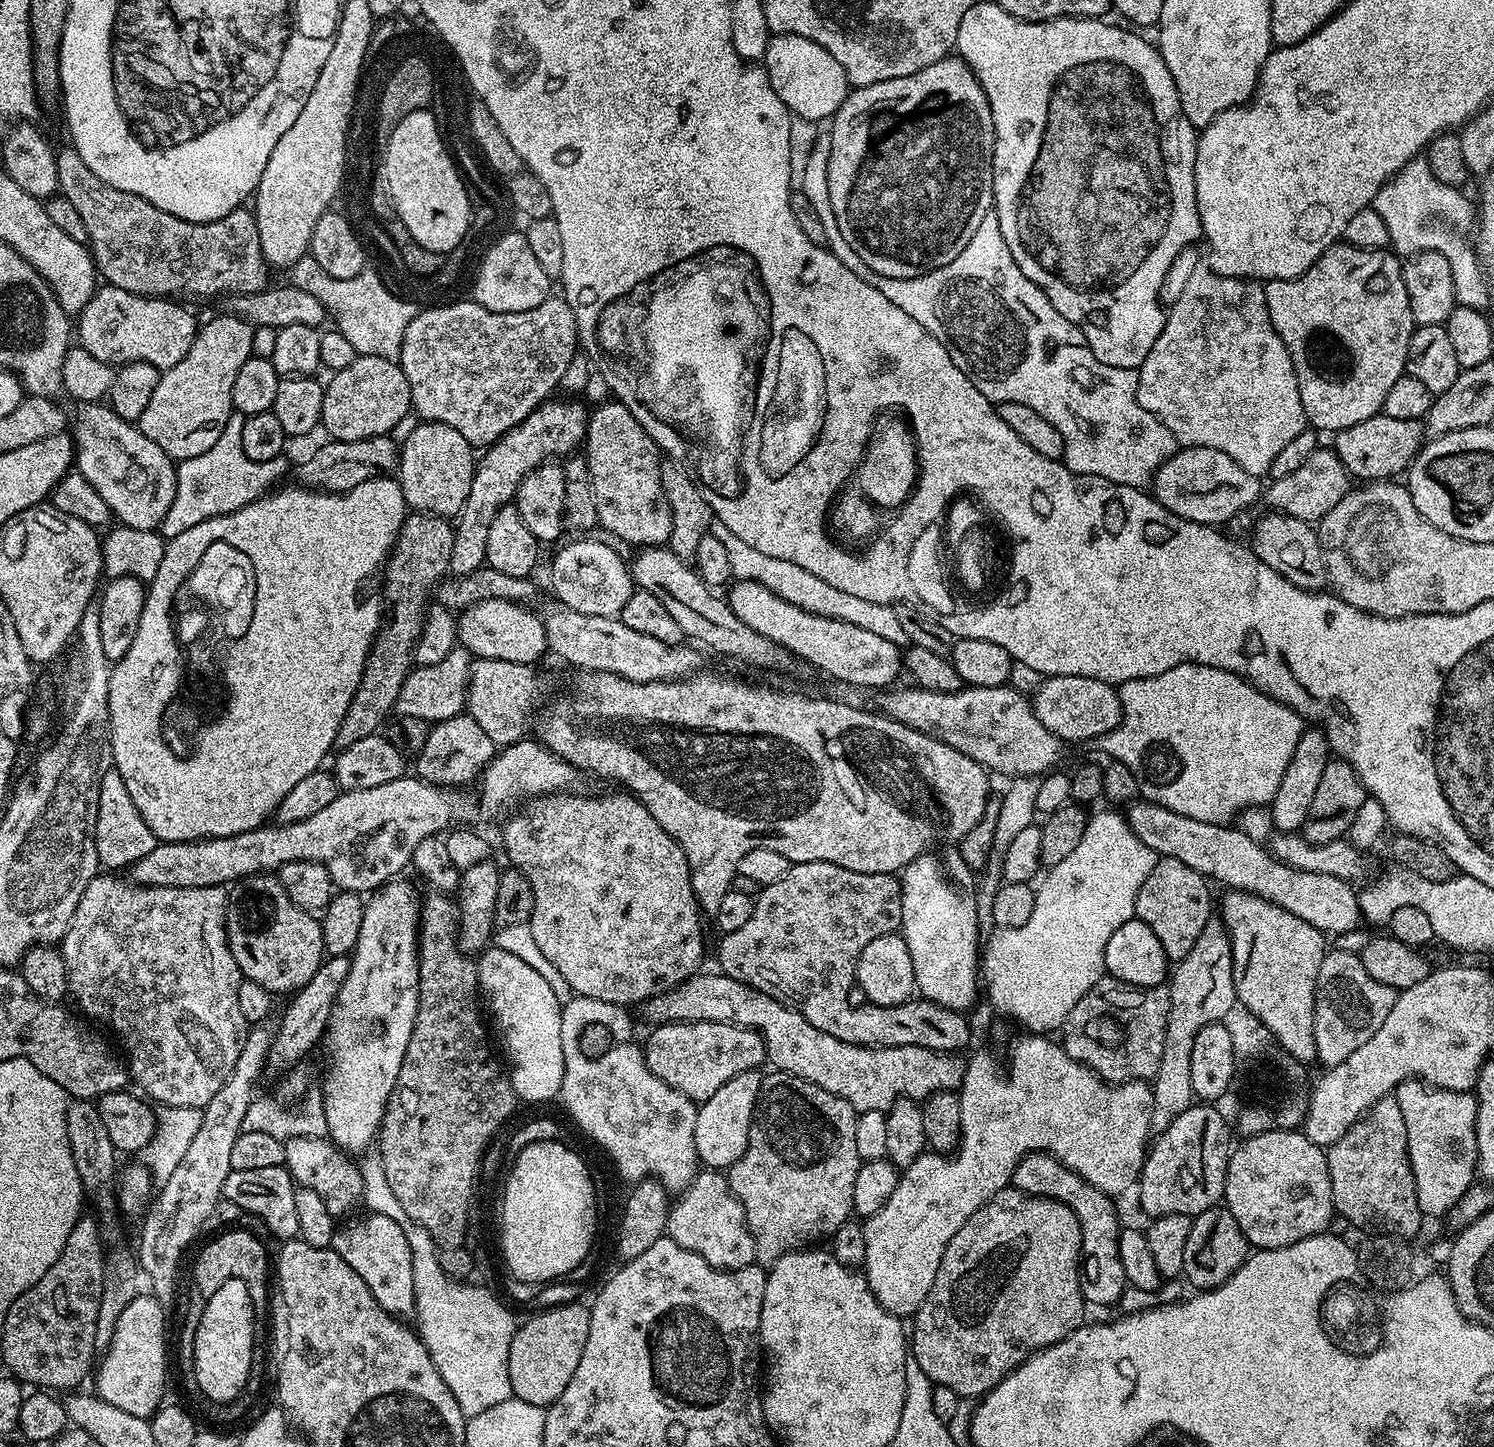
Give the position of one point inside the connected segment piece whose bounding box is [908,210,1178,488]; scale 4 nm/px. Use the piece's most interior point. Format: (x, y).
(1013, 345)

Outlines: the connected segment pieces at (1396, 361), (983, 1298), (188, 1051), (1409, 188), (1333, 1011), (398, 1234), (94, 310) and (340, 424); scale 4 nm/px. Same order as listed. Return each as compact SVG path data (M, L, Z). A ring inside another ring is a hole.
M1337 242L1332 247L1327 248L1317 258L1316 264L1310 266L1308 272L1302 273L1296 279L1270 280L1264 284L1270 322L1274 326L1276 333L1282 338L1282 342L1288 347L1288 353L1294 362L1294 370L1298 378L1298 390L1300 391L1302 406L1304 407L1305 421L1321 433L1329 432L1329 434L1335 434L1343 430L1343 428L1358 426L1358 422L1366 422L1366 418L1381 415L1384 403L1386 402L1386 394L1390 394L1390 386L1394 386L1394 382L1398 382L1398 378L1405 375L1407 352L1410 346L1414 323L1411 316L1411 299L1408 297L1406 286L1404 285L1403 274L1404 269L1401 261L1391 251L1372 251L1370 249L1357 248L1355 245L1347 242ZM1320 328L1325 332L1331 329L1332 336L1317 335L1316 332Z
M1032 1196L1032 1204L1016 1216L1016 1224L1012 1224L1008 1236L1016 1236L1016 1240L1004 1244L1004 1248L1000 1248L980 1272L972 1272L968 1284L960 1288L960 1304L956 1304L956 1312L948 1316L944 1332L932 1340L932 1344L940 1344L940 1356L932 1356L932 1352L924 1348L924 1316L914 1316L920 1324L918 1366L934 1385L948 1388L960 1398L980 1398L1003 1385L1011 1372L1043 1352L1044 1348L1066 1338L1085 1319L1086 1301L1080 1289L1080 1223L1076 1215L1062 1202Z
M99 874L93 878L89 885L86 886L86 890L83 891L81 896L81 901L78 902L76 912L72 914L72 922L68 925L68 932L64 935L62 941L62 953L65 962L65 970L68 971L68 988L70 989L71 995L76 995L74 998L75 1003L88 1004L88 1008L92 1008L92 1012L100 1012L100 1022L105 1025L109 1024L112 1027L112 1032L114 1035L120 1039L120 1044L124 1047L124 1052L128 1055L128 1060L126 1059L126 1072L129 1077L132 1076L136 1079L136 1084L141 1088L143 1095L147 1097L149 1101L155 1102L157 1100L157 1105L167 1106L170 1108L199 1108L201 1110L205 1109L210 1100L217 1094L218 1090L222 1089L224 1083L231 1076L231 1072L234 1070L236 1061L238 1061L238 1056L241 1048L242 1041L242 1029L245 1027L245 1021L242 1014L239 1012L238 1006L238 990L242 981L240 974L240 967L238 962L234 962L234 954L230 950L228 945L228 910L230 907L230 892L227 887L217 886L215 888L146 888L143 884L133 884L131 879L124 878L124 880L119 880L119 875L116 874Z
M1425 155L1408 160L1380 188L1375 199L1379 205L1398 206L1398 214L1383 215L1389 230L1391 247L1402 256L1426 249L1437 252L1439 248L1448 248L1444 244L1452 236L1462 238L1462 234L1470 234L1474 228L1476 210L1473 201L1471 204L1462 193L1464 192L1455 186L1439 184L1435 180Z
M1325 951L1316 979L1316 1060L1333 1070L1343 1066L1358 1046L1365 1045L1377 1033L1384 1017L1393 1009L1397 995L1397 989L1366 974L1366 966L1362 966L1355 951Z
M367 1213L364 1218L341 1223L330 1247L366 1282L383 1309L400 1318L408 1318L414 1314L412 1256L399 1222L387 1214Z
M111 286L97 287L92 293L90 302L78 314L80 320L79 343L98 362L109 366L123 366L132 364L135 360L144 360L147 364L153 364L158 369L165 370L180 362L190 350L191 344L196 338L198 321L192 312L187 312L180 304L175 304L172 298L153 298L140 296L137 292L127 292Z
M357 355L346 370L331 373L330 379L324 389L320 423L326 426L333 441L350 443L372 436L387 436L398 418L409 415L412 408L408 379L395 360Z

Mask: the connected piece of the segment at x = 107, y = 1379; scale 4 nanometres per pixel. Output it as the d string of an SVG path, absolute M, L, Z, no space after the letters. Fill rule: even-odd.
M136 1300L123 1318L111 1325L112 1341L100 1360L100 1369L96 1372L95 1395L126 1410L126 1414L151 1418L160 1408L164 1396L164 1383L170 1374L170 1352L164 1349L164 1319L166 1313L149 1300Z

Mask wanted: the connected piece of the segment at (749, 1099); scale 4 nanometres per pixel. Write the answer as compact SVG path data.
M759 1071L743 1072L730 1078L709 1100L697 1107L694 1122L694 1146L699 1163L708 1170L727 1170L743 1158L748 1145L748 1131L752 1125L754 1109L762 1092Z

